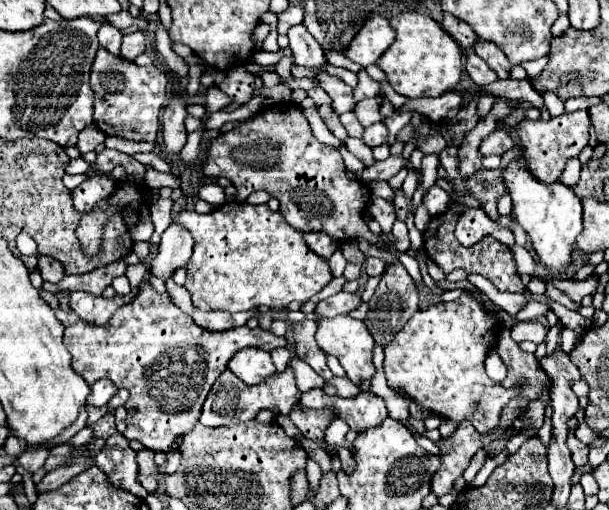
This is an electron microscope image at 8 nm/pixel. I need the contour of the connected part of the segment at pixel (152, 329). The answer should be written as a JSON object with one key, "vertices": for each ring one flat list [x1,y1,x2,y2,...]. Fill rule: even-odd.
{"vertices":[[152,283,150,289,142,289,132,303,120,307,106,325,96,327,78,319,74,311,64,309,58,309,56,317,66,327,66,349,72,355,76,373,82,375,88,385,92,385,94,379,108,377,116,387,130,391,124,437,140,441,146,449,164,453,200,419,202,403,212,383,224,373,228,359,232,359,236,351,260,347,270,353,288,345,286,337,276,337,260,327,248,329,244,325,222,333,204,331,172,303,168,293,156,293]]}

